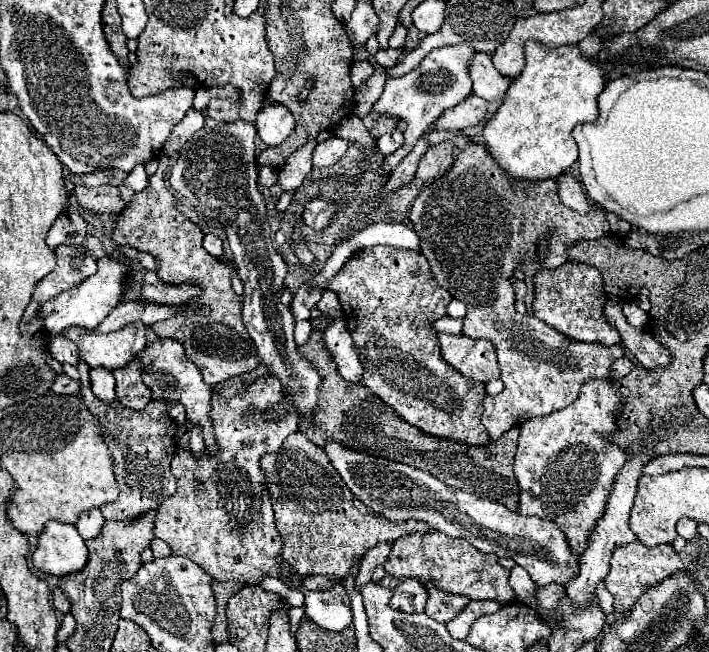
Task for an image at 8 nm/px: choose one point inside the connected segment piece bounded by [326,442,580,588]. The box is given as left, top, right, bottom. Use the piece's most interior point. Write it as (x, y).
(396, 491)

